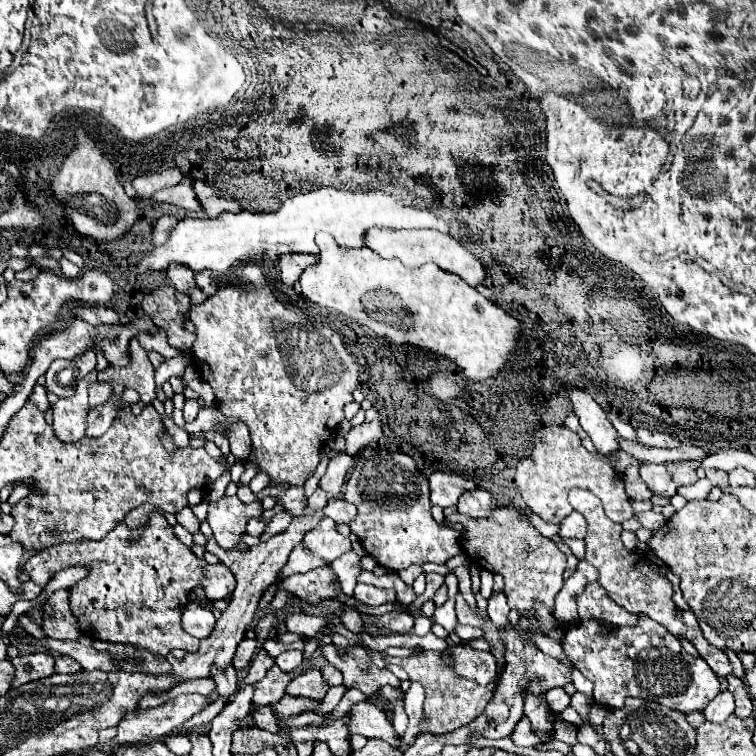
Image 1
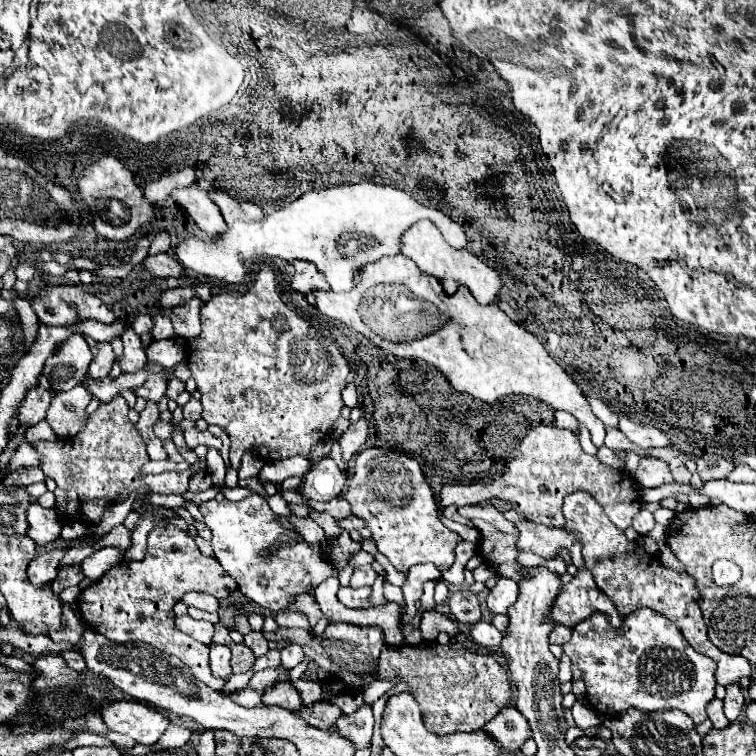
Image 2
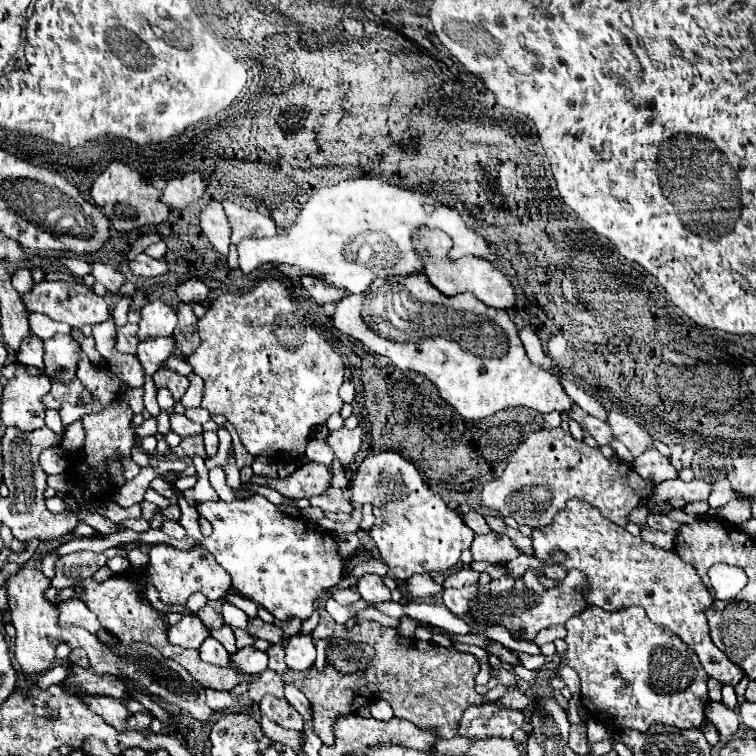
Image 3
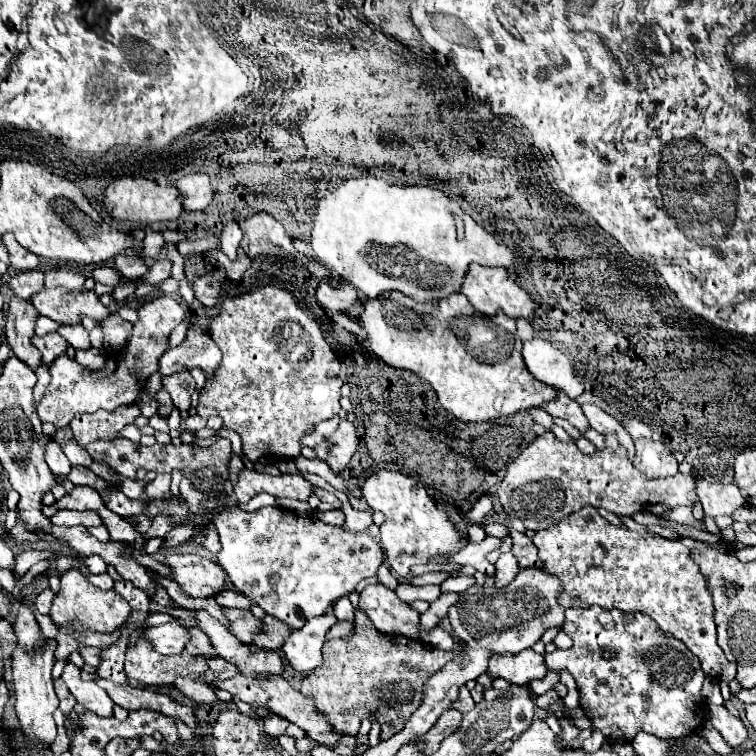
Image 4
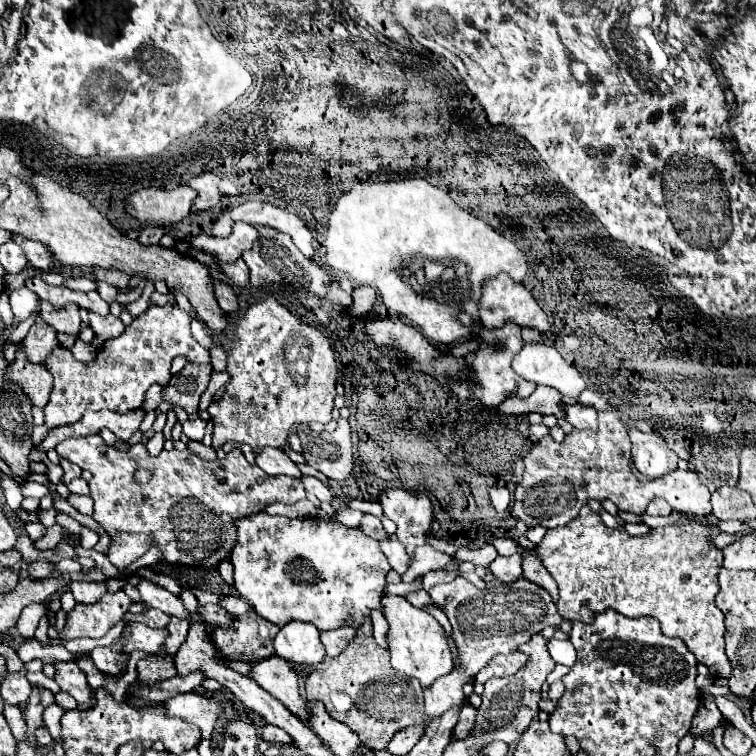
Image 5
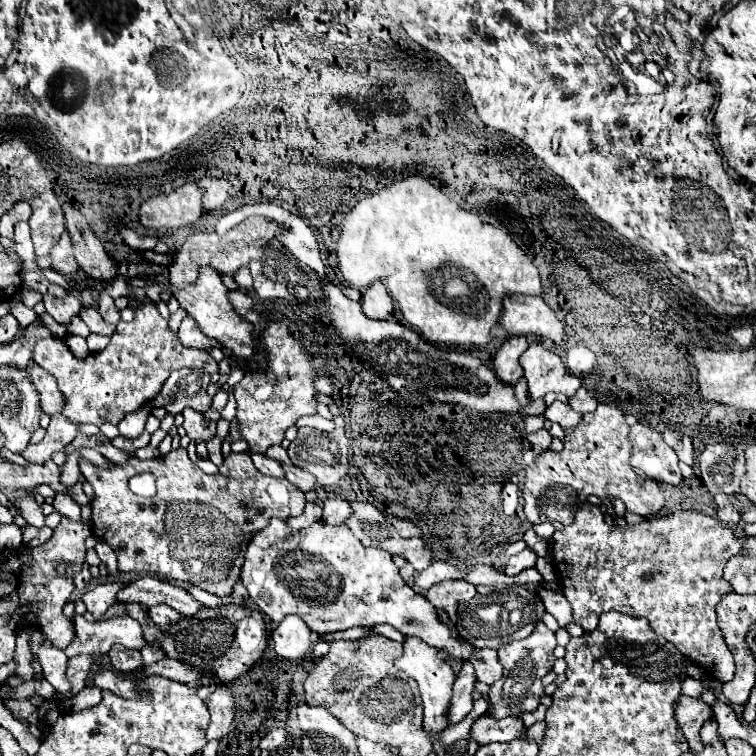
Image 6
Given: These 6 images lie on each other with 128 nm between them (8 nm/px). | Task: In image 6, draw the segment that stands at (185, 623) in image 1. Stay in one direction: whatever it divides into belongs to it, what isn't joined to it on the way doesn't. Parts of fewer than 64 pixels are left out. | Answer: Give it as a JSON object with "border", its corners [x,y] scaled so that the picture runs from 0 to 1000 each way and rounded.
{"border":[[[98,815],[98,831],[101,831],[101,847],[85,860],[90,870],[106,868],[106,865],[140,865],[151,852],[161,852],[167,857],[190,857],[190,844],[185,836],[185,825],[180,820],[164,815],[164,817],[146,817],[135,823],[119,823],[111,815]]]}

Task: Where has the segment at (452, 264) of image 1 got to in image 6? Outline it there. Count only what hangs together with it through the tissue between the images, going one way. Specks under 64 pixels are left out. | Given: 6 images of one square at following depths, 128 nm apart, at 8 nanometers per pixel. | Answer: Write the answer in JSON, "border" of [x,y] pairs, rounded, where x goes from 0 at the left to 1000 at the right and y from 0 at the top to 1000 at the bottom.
{"border":[[[672,392],[661,431],[680,444],[706,442],[733,455],[743,455],[746,450],[746,429],[714,392]]]}

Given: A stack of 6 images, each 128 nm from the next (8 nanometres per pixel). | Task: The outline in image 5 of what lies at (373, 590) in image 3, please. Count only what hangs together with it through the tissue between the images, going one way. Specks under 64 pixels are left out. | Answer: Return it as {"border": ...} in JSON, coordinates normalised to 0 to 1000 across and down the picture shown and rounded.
{"border":[[[513,786],[508,788],[508,815],[516,825],[513,833],[513,857],[516,857],[516,876],[524,889],[540,892],[556,899],[558,910],[569,910],[577,897],[590,894],[601,884],[601,865],[587,841],[585,828],[561,807],[548,804],[537,791]]]}

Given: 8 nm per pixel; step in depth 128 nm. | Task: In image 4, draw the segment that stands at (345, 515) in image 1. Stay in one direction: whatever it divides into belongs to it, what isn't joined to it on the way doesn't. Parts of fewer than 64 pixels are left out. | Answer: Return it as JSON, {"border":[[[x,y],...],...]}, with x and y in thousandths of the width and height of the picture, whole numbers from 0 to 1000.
{"border":[[[415,643],[415,653],[418,653],[426,664],[434,664],[439,672],[444,672],[444,675],[450,675],[450,672],[452,672],[452,664],[450,664],[442,653],[437,653],[437,651],[431,651],[431,648],[421,646],[421,643]]]}

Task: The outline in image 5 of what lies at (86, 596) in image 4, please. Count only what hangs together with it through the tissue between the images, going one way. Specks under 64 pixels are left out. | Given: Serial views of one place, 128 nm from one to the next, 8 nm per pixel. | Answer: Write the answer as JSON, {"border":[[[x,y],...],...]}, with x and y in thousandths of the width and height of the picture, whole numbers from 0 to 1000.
{"border":[[[159,780],[153,786],[138,786],[138,791],[132,791],[132,796],[127,799],[101,799],[101,804],[95,810],[90,810],[90,820],[87,820],[87,831],[82,833],[82,847],[98,847],[98,844],[108,844],[108,841],[119,841],[119,844],[135,844],[151,825],[156,825],[164,812],[172,804],[172,791]]]}

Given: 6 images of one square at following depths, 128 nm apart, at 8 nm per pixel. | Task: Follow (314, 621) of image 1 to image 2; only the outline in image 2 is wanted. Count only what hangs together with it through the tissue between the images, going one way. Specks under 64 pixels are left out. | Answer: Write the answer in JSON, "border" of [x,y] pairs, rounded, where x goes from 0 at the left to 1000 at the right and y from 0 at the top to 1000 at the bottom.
{"border":[[[376,807],[365,812],[365,823],[370,828],[381,828],[381,831],[402,831],[407,833],[407,817],[399,810],[392,807]]]}

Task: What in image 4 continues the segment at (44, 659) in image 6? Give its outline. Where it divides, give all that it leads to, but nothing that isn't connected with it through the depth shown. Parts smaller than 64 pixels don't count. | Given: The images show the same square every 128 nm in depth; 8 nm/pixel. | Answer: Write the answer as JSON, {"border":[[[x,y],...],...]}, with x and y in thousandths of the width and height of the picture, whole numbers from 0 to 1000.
{"border":[[[90,876],[82,886],[82,899],[87,902],[87,907],[93,910],[93,915],[98,918],[98,923],[114,937],[127,942],[130,947],[148,947],[148,923],[124,902],[111,902],[106,897],[106,884],[101,884],[95,876]]]}

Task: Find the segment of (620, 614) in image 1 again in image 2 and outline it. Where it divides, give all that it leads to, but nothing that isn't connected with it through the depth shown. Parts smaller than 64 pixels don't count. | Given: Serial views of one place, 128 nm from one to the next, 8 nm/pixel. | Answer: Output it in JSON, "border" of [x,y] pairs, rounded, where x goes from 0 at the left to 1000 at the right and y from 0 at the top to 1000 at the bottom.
{"border":[[[765,751],[759,765],[738,780],[722,820],[757,831],[767,820],[775,820],[783,810],[799,810],[807,815],[810,828],[820,828],[820,812],[812,799],[788,778],[783,759],[775,751]]]}

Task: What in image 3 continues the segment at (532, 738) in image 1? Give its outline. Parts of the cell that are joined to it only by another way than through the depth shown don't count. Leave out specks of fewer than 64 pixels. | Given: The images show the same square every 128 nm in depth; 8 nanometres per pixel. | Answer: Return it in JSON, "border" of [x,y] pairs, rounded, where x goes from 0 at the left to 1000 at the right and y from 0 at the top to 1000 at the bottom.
{"border":[[[635,931],[624,934],[614,942],[606,974],[622,976],[622,979],[646,979],[646,976],[677,976],[677,968],[690,963],[693,958],[693,942],[669,937],[667,931]]]}

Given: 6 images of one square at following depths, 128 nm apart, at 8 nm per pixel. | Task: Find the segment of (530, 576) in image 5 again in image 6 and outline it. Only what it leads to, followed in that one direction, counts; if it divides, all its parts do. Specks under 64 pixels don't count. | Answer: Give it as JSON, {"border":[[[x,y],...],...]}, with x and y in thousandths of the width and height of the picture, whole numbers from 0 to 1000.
{"border":[[[712,775],[712,788],[717,791],[722,810],[728,810],[738,820],[741,831],[746,831],[757,823],[757,804],[741,783],[728,783],[728,780],[720,780],[720,778]]]}

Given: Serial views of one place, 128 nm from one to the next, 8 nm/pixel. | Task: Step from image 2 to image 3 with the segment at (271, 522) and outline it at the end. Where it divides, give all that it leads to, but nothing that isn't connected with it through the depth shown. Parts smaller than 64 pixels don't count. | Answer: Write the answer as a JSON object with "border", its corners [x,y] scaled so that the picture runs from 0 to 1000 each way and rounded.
{"border":[[[336,656],[331,661],[310,661],[310,664],[272,664],[262,669],[262,680],[270,683],[283,704],[280,709],[271,710],[259,717],[245,709],[241,714],[224,710],[213,701],[197,700],[187,706],[175,700],[155,702],[138,712],[95,712],[93,717],[82,720],[71,730],[61,733],[56,741],[56,759],[61,765],[71,765],[71,743],[103,728],[122,728],[138,730],[146,722],[168,721],[173,718],[205,720],[218,717],[231,725],[249,728],[257,722],[272,725],[288,746],[307,762],[307,775],[323,791],[336,794],[341,802],[352,804],[368,820],[386,820],[397,817],[405,820],[413,815],[413,802],[423,783],[444,775],[455,759],[466,762],[466,754],[489,741],[492,730],[479,720],[471,733],[455,741],[447,730],[447,714],[426,701],[418,690],[410,693],[402,685],[381,683],[370,677],[357,661],[349,656]]]}

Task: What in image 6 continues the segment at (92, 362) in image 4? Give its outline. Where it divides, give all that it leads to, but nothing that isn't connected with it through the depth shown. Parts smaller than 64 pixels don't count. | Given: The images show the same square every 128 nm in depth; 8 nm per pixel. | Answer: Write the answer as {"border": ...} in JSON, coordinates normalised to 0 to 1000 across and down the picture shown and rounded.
{"border":[[[93,444],[90,450],[87,450],[87,455],[90,455],[90,460],[95,463],[95,468],[98,471],[103,471],[103,474],[114,474],[119,466],[116,466],[116,458],[114,458],[114,450],[108,447],[108,444]]]}

